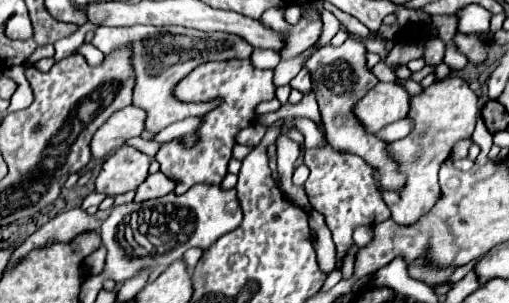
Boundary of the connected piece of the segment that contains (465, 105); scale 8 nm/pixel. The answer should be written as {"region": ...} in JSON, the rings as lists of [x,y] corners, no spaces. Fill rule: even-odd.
{"region":[[[449,76],[425,88],[421,94],[411,96],[407,118],[413,122],[413,130],[391,144],[387,144],[387,152],[391,160],[397,162],[397,170],[407,176],[405,186],[401,190],[387,192],[381,186],[379,192],[389,207],[391,218],[397,224],[413,224],[425,210],[429,210],[439,196],[437,172],[439,166],[449,158],[451,148],[461,138],[471,138],[477,120],[477,94],[469,88],[469,84],[457,76]]]}

